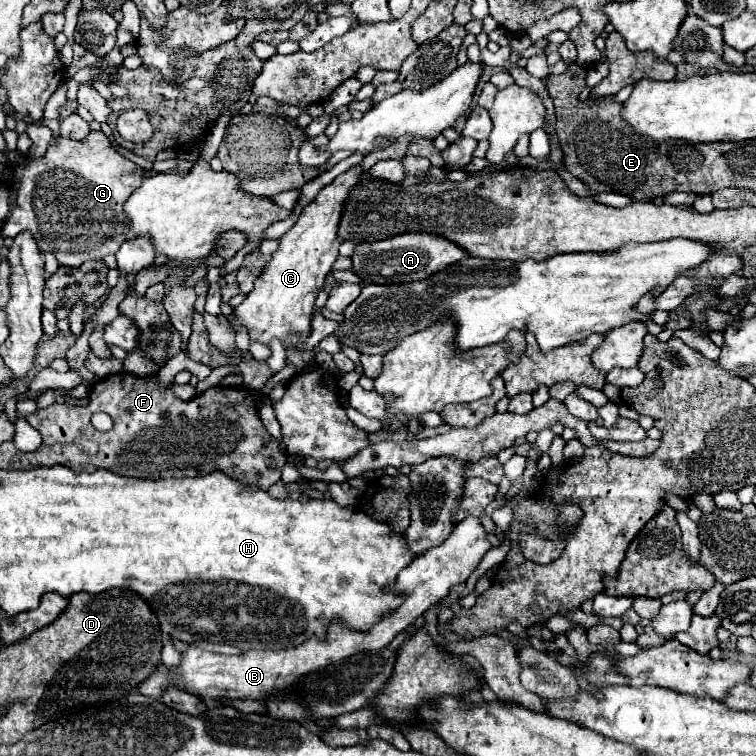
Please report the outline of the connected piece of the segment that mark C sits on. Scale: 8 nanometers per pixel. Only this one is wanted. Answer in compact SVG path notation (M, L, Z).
M352 167L346 173L338 175L316 195L312 203L304 207L296 225L278 239L278 249L272 253L272 259L264 267L262 275L256 279L254 289L234 309L234 321L250 331L252 341L268 345L270 339L276 337L284 343L284 347L288 347L288 333L300 331L300 341L296 349L300 351L304 347L310 333L316 295L322 289L334 261L338 259L338 223L344 201L348 199L348 193L356 187L356 181L360 181L362 175L364 171L360 167Z

